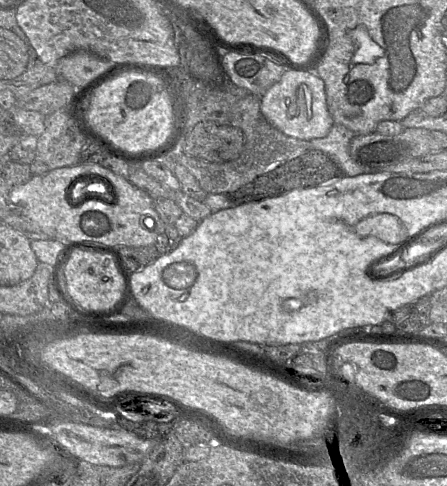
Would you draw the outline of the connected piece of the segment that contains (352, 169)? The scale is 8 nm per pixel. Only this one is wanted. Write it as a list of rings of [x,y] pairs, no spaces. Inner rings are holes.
[[[334,124],[331,128],[329,134],[324,138],[312,139],[310,140],[311,146],[323,153],[327,154],[333,159],[333,161],[339,166],[340,172],[346,176],[357,176],[367,173],[376,173],[375,170],[381,169],[372,169],[369,166],[363,166],[354,161],[350,155],[350,143],[356,134],[348,129],[347,127],[341,124]]]

